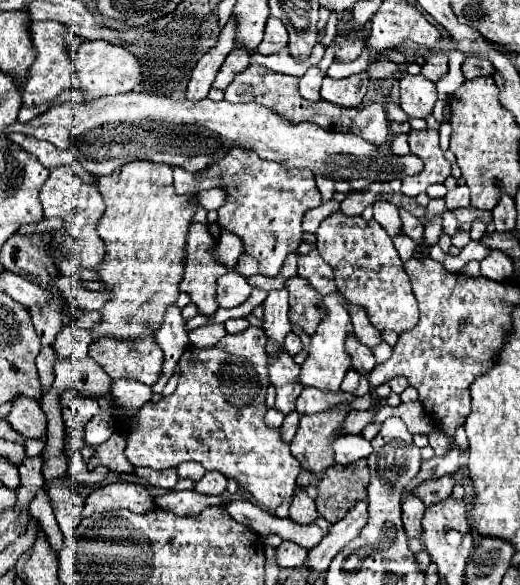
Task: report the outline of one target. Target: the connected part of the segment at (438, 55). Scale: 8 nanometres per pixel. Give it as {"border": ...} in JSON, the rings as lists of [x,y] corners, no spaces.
{"border":[[[429,51],[425,53],[425,63],[421,67],[421,73],[437,83],[447,73],[447,53],[445,51]]]}

